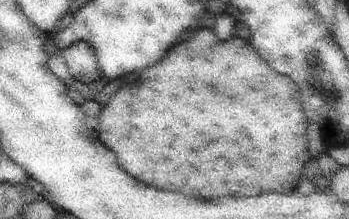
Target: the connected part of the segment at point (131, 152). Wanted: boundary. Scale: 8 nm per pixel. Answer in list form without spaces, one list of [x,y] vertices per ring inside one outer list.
[[[197,27],[194,30],[194,35],[192,35],[188,41],[184,41],[184,43],[180,43],[180,45],[176,45],[176,47],[172,47],[164,57],[162,57],[162,61],[158,61],[156,65],[152,65],[152,67],[148,67],[146,71],[139,71],[138,75],[142,73],[142,79],[138,79],[138,81],[132,81],[132,83],[128,83],[128,80],[124,82],[122,87],[116,91],[116,95],[112,97],[112,101],[108,103],[108,107],[101,111],[102,115],[100,117],[100,123],[98,125],[98,135],[102,140],[102,143],[108,148],[111,149],[114,153],[116,153],[116,157],[118,157],[118,163],[120,163],[120,167],[124,167],[130,175],[134,175],[136,179],[140,179],[142,183],[146,183],[146,185],[150,185],[150,187],[156,187],[156,189],[166,189],[166,191],[182,191],[182,193],[186,193],[186,195],[194,195],[194,197],[204,197],[204,199],[218,199],[218,197],[226,197],[226,195],[238,195],[238,197],[250,197],[250,195],[262,195],[264,191],[276,191],[276,193],[286,193],[288,195],[288,191],[294,191],[296,189],[296,185],[300,183],[300,179],[303,178],[302,170],[304,169],[304,165],[308,163],[308,160],[311,158],[309,154],[309,141],[306,139],[308,137],[308,124],[306,115],[304,115],[304,111],[302,111],[302,103],[300,103],[300,94],[297,88],[297,85],[292,81],[292,79],[288,79],[286,75],[280,75],[280,73],[276,73],[274,69],[270,69],[268,67],[268,63],[264,63],[262,59],[260,59],[260,55],[256,53],[256,49],[252,47],[251,42],[248,40],[242,39],[241,37],[234,36],[232,39],[228,41],[222,41],[216,32],[213,29],[209,28],[199,28]]]

